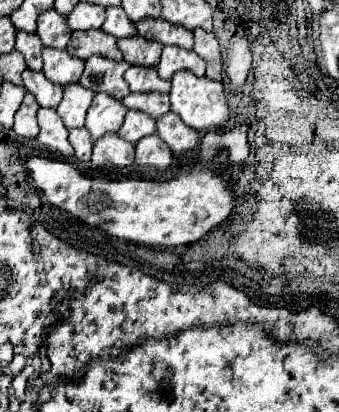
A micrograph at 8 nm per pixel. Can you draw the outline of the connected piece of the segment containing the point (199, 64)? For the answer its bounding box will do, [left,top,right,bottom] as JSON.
[157,47,205,81]

